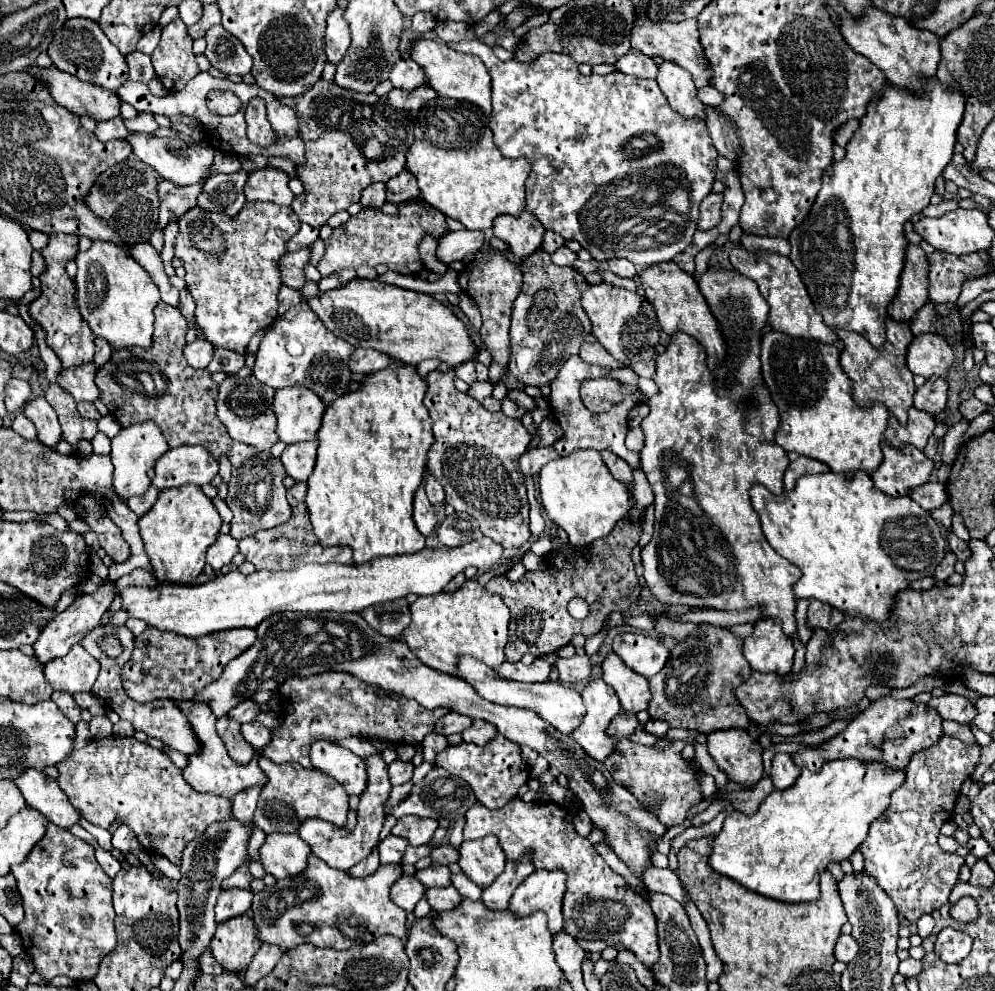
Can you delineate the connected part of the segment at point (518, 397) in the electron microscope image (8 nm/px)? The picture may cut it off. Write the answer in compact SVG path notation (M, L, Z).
M508 390L506 398L510 398L512 402L516 402L518 406L522 406L522 408L526 408L526 410L534 408L534 398L530 398L524 390Z

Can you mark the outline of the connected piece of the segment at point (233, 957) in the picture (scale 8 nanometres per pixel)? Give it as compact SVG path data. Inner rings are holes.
M250 914L230 918L224 924L218 924L216 938L212 938L210 952L218 964L234 974L244 974L254 954L260 950L262 942Z

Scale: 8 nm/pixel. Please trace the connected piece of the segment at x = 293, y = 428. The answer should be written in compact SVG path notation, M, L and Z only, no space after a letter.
M292 386L276 390L274 412L278 418L276 434L284 444L316 442L326 406L312 390Z

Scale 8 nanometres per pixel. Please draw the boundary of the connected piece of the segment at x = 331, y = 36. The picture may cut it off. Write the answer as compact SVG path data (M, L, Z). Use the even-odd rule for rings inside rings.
M334 8L334 12L328 16L328 28L326 28L326 58L330 64L338 66L350 46L350 34L348 24L344 22L344 10Z

